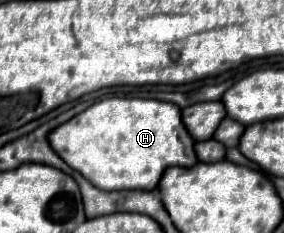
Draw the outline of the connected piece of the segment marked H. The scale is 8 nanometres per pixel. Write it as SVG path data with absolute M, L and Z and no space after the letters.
M113 97L99 101L91 107L87 107L83 113L75 115L67 123L59 125L49 133L51 147L67 161L69 167L79 171L87 181L91 181L97 189L103 191L115 191L115 189L155 189L163 171L167 167L191 167L197 163L193 145L195 141L183 129L181 121L181 109L173 103L157 101L157 99L123 99Z

